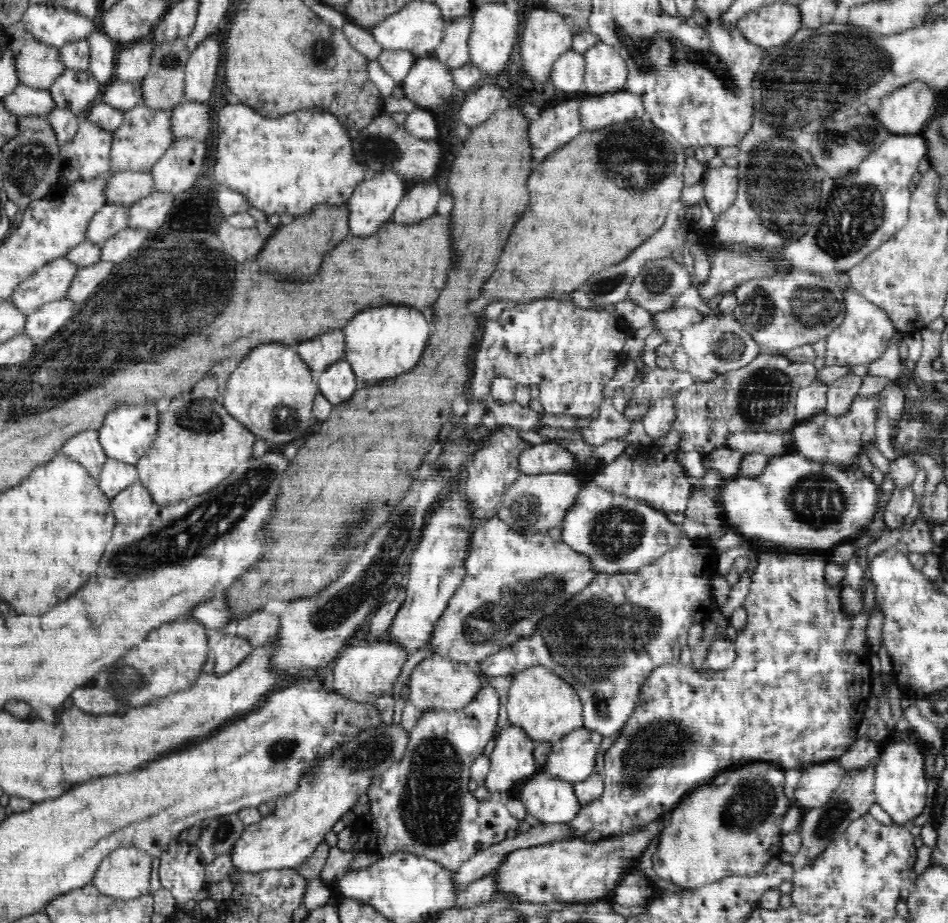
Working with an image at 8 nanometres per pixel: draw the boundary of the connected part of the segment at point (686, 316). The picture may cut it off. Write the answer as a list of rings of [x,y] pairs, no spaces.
[[[671,308],[662,312],[654,313],[652,326],[665,340],[679,344],[681,332],[690,325],[700,322],[706,318],[696,311],[696,308]]]

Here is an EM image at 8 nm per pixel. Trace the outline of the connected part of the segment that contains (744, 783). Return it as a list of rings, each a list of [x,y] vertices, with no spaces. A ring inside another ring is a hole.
[[[746,764],[728,772],[724,786],[700,786],[690,792],[686,800],[680,801],[666,816],[656,852],[651,860],[655,874],[662,880],[673,882],[683,889],[694,889],[704,884],[718,882],[726,876],[754,876],[764,869],[781,850],[781,824],[790,808],[784,798],[786,770],[776,768],[777,764]]]

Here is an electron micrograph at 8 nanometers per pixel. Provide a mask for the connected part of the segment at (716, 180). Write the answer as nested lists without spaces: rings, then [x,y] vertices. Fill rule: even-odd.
[[[729,162],[721,168],[709,171],[704,185],[705,203],[714,213],[720,217],[737,198],[737,187],[739,186],[738,170]]]

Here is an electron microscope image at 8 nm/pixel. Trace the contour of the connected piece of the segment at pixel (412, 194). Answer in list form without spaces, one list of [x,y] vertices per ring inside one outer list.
[[[431,182],[418,184],[402,198],[394,212],[394,223],[410,222],[412,224],[412,222],[430,218],[439,201],[440,190],[436,185]]]

